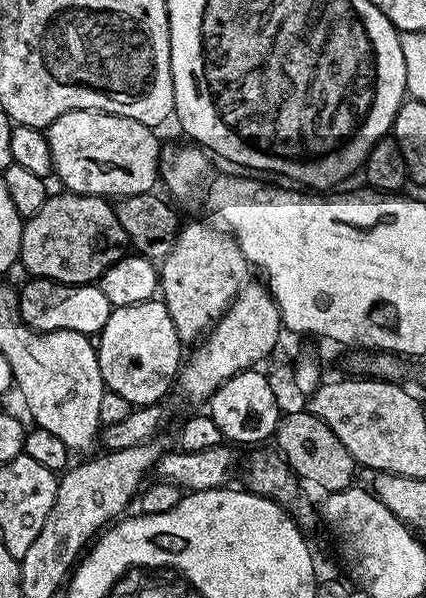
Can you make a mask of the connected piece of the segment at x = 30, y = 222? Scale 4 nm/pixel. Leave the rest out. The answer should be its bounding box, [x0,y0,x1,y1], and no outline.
[18,190,129,284]

